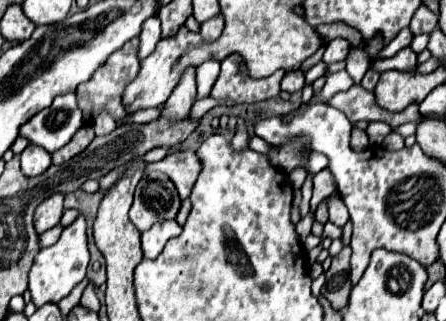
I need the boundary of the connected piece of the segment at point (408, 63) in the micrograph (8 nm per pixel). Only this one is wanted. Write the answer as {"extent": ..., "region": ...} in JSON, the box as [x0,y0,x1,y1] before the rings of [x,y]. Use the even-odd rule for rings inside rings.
{"extent":[371,47,417,73],"region":[[[406,47],[400,50],[394,57],[386,59],[376,59],[371,63],[371,68],[379,73],[387,70],[412,71],[417,67],[417,54]]]}

